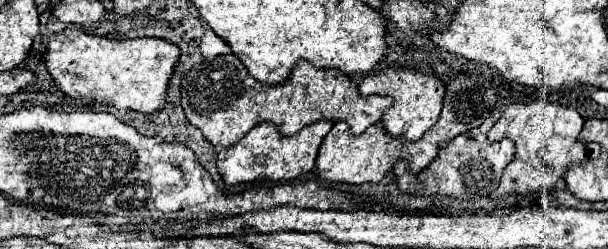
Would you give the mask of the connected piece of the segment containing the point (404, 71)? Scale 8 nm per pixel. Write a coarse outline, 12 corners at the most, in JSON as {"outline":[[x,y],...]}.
{"outline":[[379,68],[361,94],[393,96],[381,124],[419,140],[437,120],[443,84],[413,68]]}

